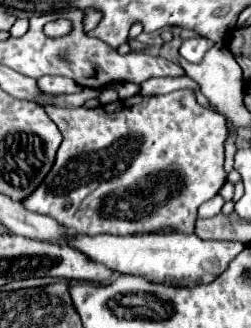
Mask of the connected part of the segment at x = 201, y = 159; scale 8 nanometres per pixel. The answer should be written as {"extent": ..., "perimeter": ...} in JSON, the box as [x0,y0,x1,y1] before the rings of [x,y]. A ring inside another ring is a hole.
{"extent":[21,89,227,235],"perimeter":[[[189,89],[155,97],[133,95],[97,109],[45,107],[45,111],[59,127],[63,143],[49,175],[21,203],[33,213],[57,219],[57,223],[75,233],[135,235],[173,229],[175,233],[189,235],[193,233],[197,207],[217,195],[225,183],[223,143],[227,137],[227,121],[223,115],[199,105]]]}

